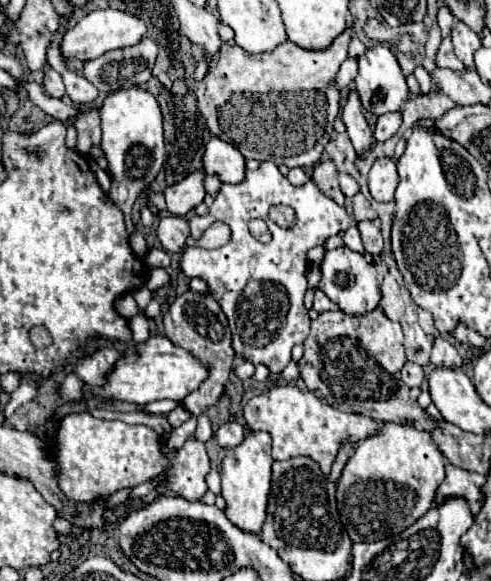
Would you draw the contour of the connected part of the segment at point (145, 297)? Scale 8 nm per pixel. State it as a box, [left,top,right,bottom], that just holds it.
[132,286,153,314]

